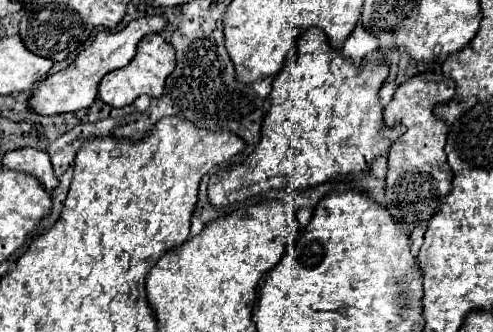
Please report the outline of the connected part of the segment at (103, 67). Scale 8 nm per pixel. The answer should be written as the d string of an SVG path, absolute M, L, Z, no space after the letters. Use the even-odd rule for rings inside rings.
M148 16L148 18L132 20L126 28L122 28L118 32L112 32L112 30L98 32L94 42L86 50L82 50L68 68L52 74L40 82L40 86L32 92L32 96L28 100L30 110L40 116L56 116L56 114L88 108L96 100L96 92L98 92L96 88L98 88L98 82L102 80L102 76L106 76L108 72L112 72L116 68L124 68L134 58L138 42L146 34L162 32L164 28L166 28L166 20L162 16Z

